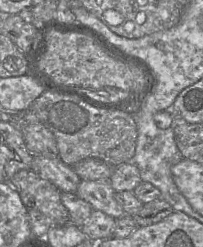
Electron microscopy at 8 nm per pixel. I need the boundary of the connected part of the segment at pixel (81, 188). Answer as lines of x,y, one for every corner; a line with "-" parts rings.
110,179
81,180
75,194
88,202
93,210
102,211
114,219
125,215
121,205
115,199
115,191

